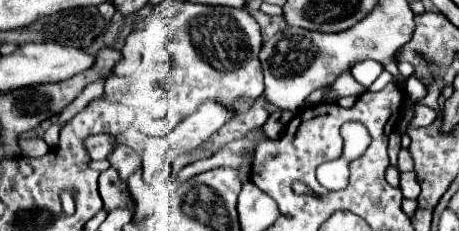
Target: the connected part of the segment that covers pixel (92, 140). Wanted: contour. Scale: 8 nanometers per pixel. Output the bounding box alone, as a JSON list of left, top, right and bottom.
[83,135,115,159]

